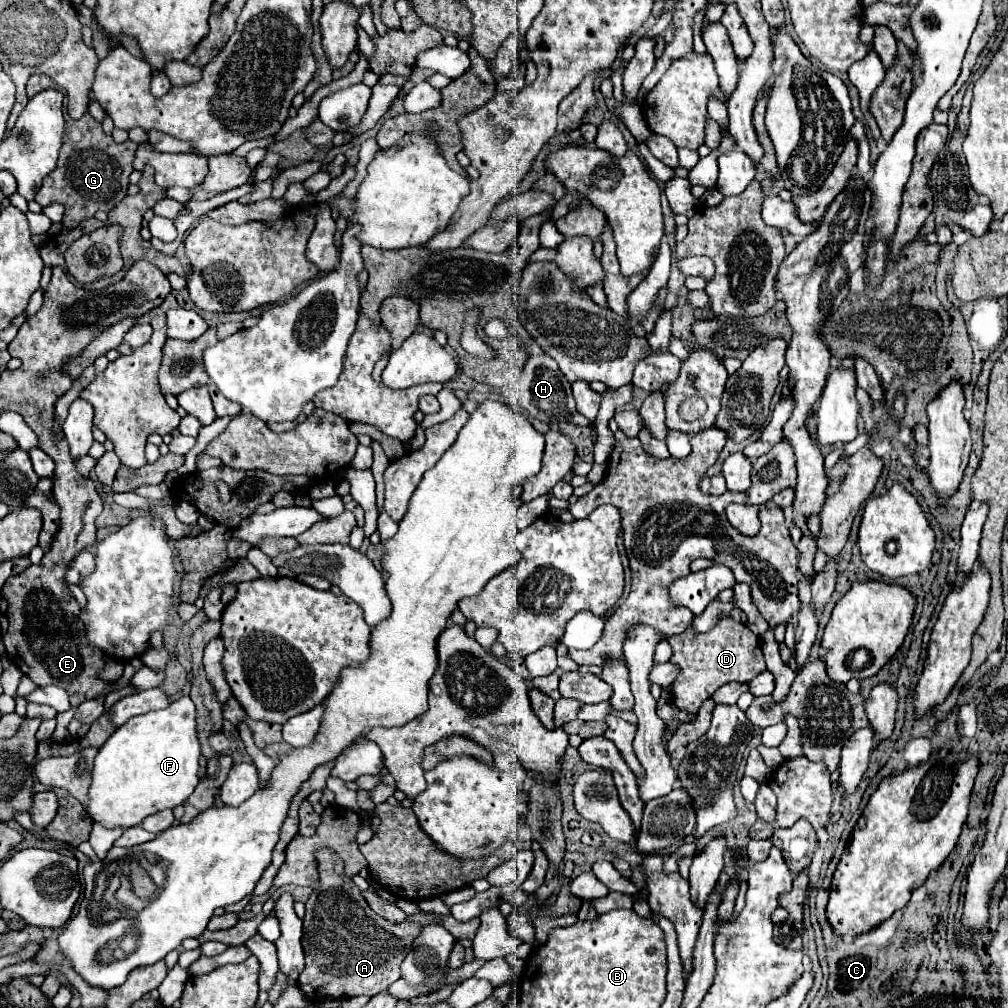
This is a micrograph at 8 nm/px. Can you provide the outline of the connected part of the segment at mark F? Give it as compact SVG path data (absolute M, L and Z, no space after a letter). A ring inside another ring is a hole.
M181 697L167 709L129 719L105 741L95 757L83 817L107 829L127 829L157 811L183 805L199 783L199 757L195 705L189 697Z

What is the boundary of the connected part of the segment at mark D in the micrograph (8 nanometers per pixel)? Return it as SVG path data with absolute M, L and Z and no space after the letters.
M721 615L717 625L707 633L693 633L689 627L685 633L673 635L669 643L673 647L671 661L681 667L681 673L673 683L673 703L689 713L697 713L701 703L721 685L731 681L749 683L765 671L765 657L761 653L759 637L753 635L745 623L733 621L729 615Z

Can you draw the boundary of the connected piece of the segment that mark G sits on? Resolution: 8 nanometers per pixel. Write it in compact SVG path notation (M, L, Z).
M85 113L79 121L73 121L71 117L65 117L65 121L67 125L57 167L43 179L35 201L41 207L47 207L55 201L61 203L67 209L63 227L75 229L83 219L91 219L97 211L111 211L121 203L123 197L127 197L137 145L133 145L133 141L115 143L111 135L103 133L101 123L97 123L89 113Z

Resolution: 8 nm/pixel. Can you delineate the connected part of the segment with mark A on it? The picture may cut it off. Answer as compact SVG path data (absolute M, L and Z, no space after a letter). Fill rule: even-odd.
M323 847L315 853L315 859L317 859L317 871L319 871L319 887L313 889L313 893L309 895L309 901L305 903L307 913L303 917L303 939L301 939L303 953L305 953L305 969L297 979L299 989L313 1003L325 1001L327 997L331 997L331 999L347 999L347 997L355 997L355 995L373 997L379 991L387 989L391 983L395 983L401 977L399 965L405 959L405 953L409 953L409 947L413 947L413 939L417 937L421 927L425 927L429 923L445 925L445 929L449 929L449 933L453 933L455 939L463 939L463 937L473 939L479 929L479 919L461 923L451 915L443 917L443 915L431 915L431 913L411 915L403 923L389 923L389 921L381 919L367 905L367 901L363 899L357 885L345 875L345 869L343 869L345 863L341 861L341 857L337 857L335 851Z

